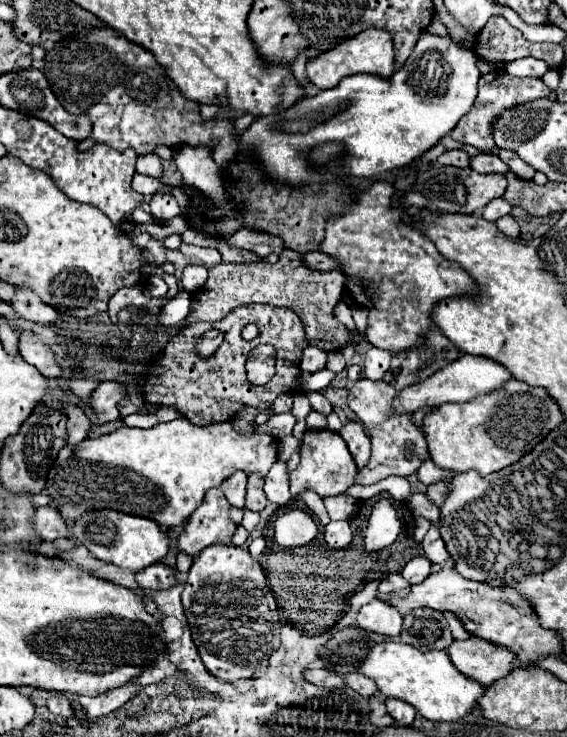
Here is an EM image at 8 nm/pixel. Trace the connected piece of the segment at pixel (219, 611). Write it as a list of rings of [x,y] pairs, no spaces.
[[[213,545],[201,551],[189,569],[189,579],[185,583],[181,603],[203,665],[219,679],[233,683],[239,679],[255,677],[261,669],[269,665],[271,653],[279,649],[279,639],[273,639],[273,629],[281,629],[275,597],[267,589],[267,579],[261,565],[249,555],[249,551],[241,547]]]

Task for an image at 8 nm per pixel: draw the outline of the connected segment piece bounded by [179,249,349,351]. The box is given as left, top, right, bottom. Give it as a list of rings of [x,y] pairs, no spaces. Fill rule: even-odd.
[[[285,249],[279,257],[277,263],[221,263],[217,267],[211,267],[209,269],[209,279],[205,281],[205,285],[195,293],[191,293],[191,311],[189,315],[185,317],[185,323],[179,325],[185,327],[193,321],[219,321],[223,319],[227,313],[231,313],[233,309],[241,307],[241,305],[247,305],[247,303],[273,303],[277,307],[285,307],[285,309],[293,309],[301,323],[303,323],[303,329],[305,329],[305,335],[307,335],[307,341],[321,341],[325,343],[325,351],[339,351],[343,349],[347,343],[349,343],[349,331],[345,329],[343,323],[339,323],[335,319],[335,305],[337,301],[341,299],[341,293],[343,293],[343,273],[340,270],[332,271],[311,271],[307,267],[301,265],[301,255],[299,253],[293,253],[289,249]]]

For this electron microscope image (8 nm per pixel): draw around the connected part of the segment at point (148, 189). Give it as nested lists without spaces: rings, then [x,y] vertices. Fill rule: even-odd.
[[[135,173],[133,175],[133,181],[131,181],[131,187],[141,193],[141,195],[153,195],[157,191],[163,189],[161,181],[155,179],[155,177],[149,177],[149,175],[141,175],[141,173]]]

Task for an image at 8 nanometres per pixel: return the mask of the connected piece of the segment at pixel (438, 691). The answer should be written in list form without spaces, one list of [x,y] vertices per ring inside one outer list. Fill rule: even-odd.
[[[401,641],[377,643],[359,665],[359,673],[373,679],[377,691],[385,697],[397,697],[417,709],[417,713],[429,721],[457,721],[469,709],[477,705],[485,687],[471,681],[463,673],[457,673],[445,651],[421,653],[413,645]]]

